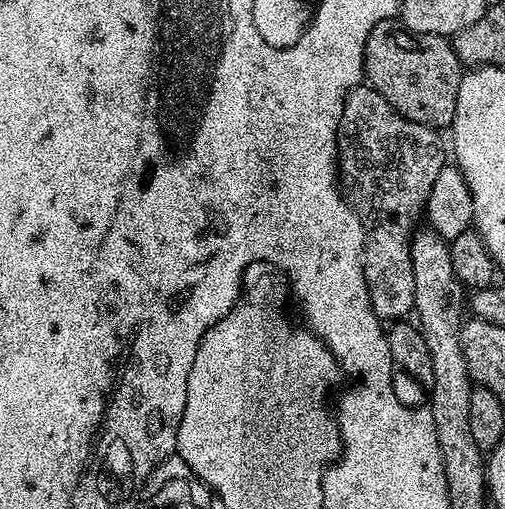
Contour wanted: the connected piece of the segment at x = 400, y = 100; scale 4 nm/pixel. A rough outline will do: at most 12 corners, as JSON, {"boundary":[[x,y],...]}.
{"boundary":[[368,32],[365,81],[400,116],[454,123],[464,67],[449,37]]}

